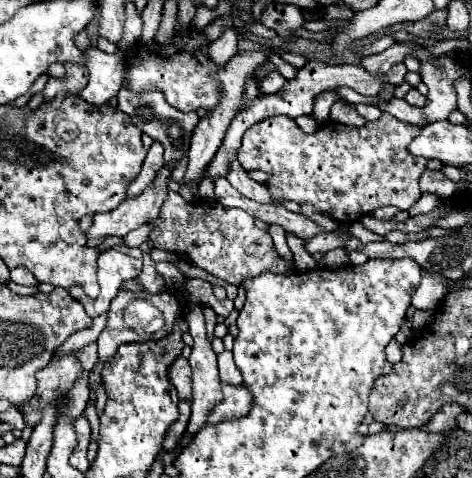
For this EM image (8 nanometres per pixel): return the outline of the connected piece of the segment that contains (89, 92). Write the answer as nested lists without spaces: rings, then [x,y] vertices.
[[[90,48],[86,50],[86,66],[89,70],[88,84],[77,94],[96,106],[108,102],[110,96],[118,94],[122,88],[122,80],[124,80],[124,58],[120,52],[116,54],[108,54],[98,50],[98,48]]]

